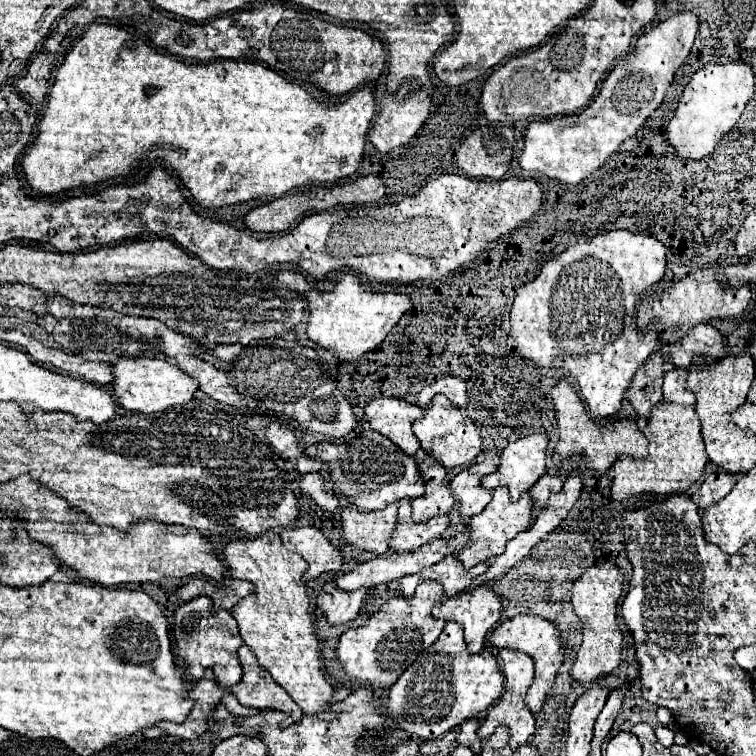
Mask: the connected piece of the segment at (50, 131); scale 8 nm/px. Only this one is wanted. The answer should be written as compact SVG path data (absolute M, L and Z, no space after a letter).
M91 24L89 30L83 34L83 38L73 46L73 50L65 56L63 64L59 66L59 70L55 74L55 84L51 86L51 98L47 102L47 110L45 110L41 126L39 126L39 134L37 134L33 146L25 152L21 164L23 164L23 172L25 172L31 188L39 190L43 196L55 196L63 190L71 190L81 184L97 184L107 178L129 176L131 168L135 169L135 166L139 166L143 162L143 158L147 158L147 160L161 158L173 166L173 170L179 174L183 184L189 188L189 192L201 206L207 206L207 208L231 206L231 204L255 200L261 196L279 198L285 192L289 192L297 186L303 186L303 184L311 184L311 182L331 184L339 178L353 176L361 164L365 136L371 128L375 108L377 108L375 96L369 86L361 86L361 88L353 90L347 100L331 106L331 104L319 102L307 88L295 84L295 82L289 82L287 78L279 76L277 72L273 72L261 64L237 62L237 60L219 60L219 62L209 62L209 64L185 64L185 62L173 60L171 56L159 52L157 48L149 46L147 42L139 40L135 34L129 34L127 30L123 30L119 26Z

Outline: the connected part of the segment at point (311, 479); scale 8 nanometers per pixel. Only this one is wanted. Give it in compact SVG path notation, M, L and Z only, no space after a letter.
M303 474L299 480L299 490L301 490L301 496L305 496L307 500L311 500L323 510L333 512L339 506L339 496L331 492L325 478L319 474Z

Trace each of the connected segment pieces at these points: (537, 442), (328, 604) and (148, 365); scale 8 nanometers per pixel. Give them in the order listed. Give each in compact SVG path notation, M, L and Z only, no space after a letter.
M529 434L529 436L523 436L523 438L511 442L501 452L501 464L497 468L497 476L499 476L497 480L499 480L499 486L509 488L513 500L519 498L521 494L525 494L545 474L547 444L549 444L549 438L545 434Z
M327 582L317 596L317 606L323 608L329 624L349 624L357 618L365 592L367 588L355 592L343 592L333 582Z
M137 356L137 358L121 358L111 364L113 366L113 394L121 408L133 412L161 412L169 406L189 402L193 398L193 392L197 390L197 380L187 376L179 366L153 356Z

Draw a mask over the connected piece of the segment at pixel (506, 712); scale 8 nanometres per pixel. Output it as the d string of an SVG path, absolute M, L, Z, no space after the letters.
M501 650L499 656L501 656L501 670L503 670L503 676L505 676L503 696L489 710L485 722L477 730L477 736L479 738L489 738L495 732L497 726L505 724L509 728L509 732L511 732L511 748L519 748L521 744L527 744L533 738L533 732L535 732L535 718L529 712L529 708L525 706L525 702L523 702L525 694L527 694L527 688L533 682L533 660L527 654L515 652L515 650Z

